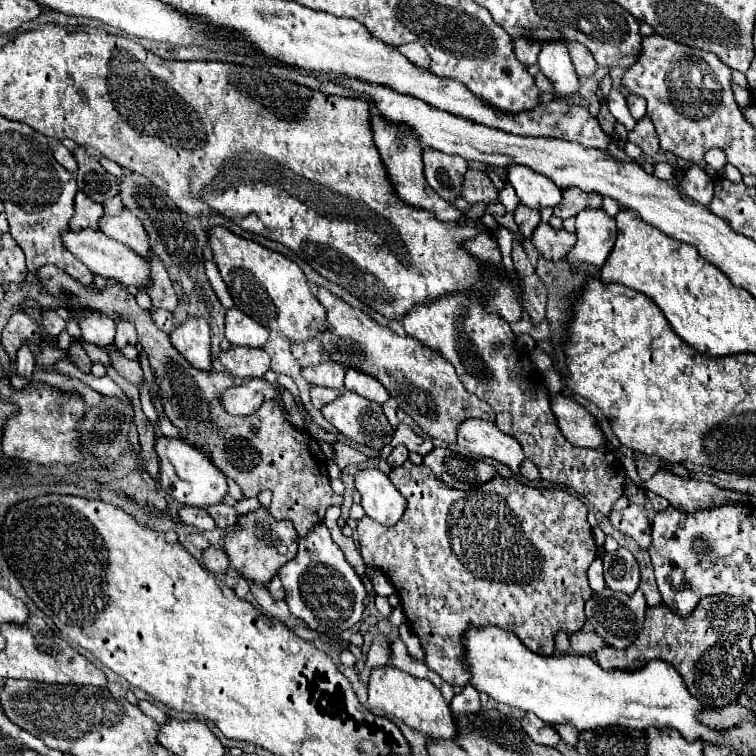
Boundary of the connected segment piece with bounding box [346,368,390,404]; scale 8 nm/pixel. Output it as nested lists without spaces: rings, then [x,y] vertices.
[[[352,368],[346,372],[346,388],[376,404],[384,404],[390,398],[390,394],[382,388],[382,384],[378,384],[378,380],[372,380],[372,376],[366,376],[364,372],[354,372]]]

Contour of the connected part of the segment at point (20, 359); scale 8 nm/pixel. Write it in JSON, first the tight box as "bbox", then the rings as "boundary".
{"bbox":[16,346,34,378],"boundary":[[[22,346],[16,352],[16,372],[22,378],[32,378],[32,372],[34,372],[34,354],[28,350],[28,346]]]}

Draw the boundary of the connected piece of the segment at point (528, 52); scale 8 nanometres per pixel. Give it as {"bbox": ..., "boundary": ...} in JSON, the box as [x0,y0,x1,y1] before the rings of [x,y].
{"bbox":[514,40,540,66],"boundary":[[[514,40],[514,52],[518,56],[518,60],[522,60],[522,64],[532,66],[538,60],[538,52],[540,52],[540,44],[530,44],[530,40]]]}

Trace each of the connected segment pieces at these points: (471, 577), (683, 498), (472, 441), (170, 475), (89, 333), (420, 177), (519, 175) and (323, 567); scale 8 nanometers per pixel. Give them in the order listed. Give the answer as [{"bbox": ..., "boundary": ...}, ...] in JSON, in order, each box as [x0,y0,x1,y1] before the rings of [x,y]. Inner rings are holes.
[{"bbox":[358,460,596,686],"boundary":[[[406,460],[402,466],[392,468],[388,478],[400,490],[400,494],[408,500],[408,508],[406,508],[404,516],[398,520],[398,524],[394,524],[394,526],[382,526],[370,518],[362,518],[358,522],[360,554],[362,554],[366,564],[374,564],[376,568],[380,568],[390,578],[390,582],[394,584],[396,594],[400,596],[400,602],[402,602],[402,610],[406,614],[406,622],[408,622],[410,630],[420,638],[420,644],[426,652],[426,666],[430,670],[438,672],[442,676],[442,680],[446,680],[452,686],[466,686],[470,682],[470,670],[466,666],[466,644],[464,644],[464,636],[466,636],[468,628],[476,628],[476,626],[506,628],[508,632],[514,632],[522,640],[522,644],[526,644],[526,648],[530,648],[532,652],[542,654],[542,656],[550,656],[550,654],[554,654],[554,634],[558,630],[562,630],[566,634],[574,634],[584,626],[584,622],[586,622],[584,604],[592,596],[592,588],[588,584],[586,570],[596,558],[596,540],[594,540],[592,528],[586,520],[588,510],[582,504],[582,500],[578,500],[574,494],[560,490],[560,488],[538,490],[538,488],[530,488],[530,486],[518,482],[516,478],[502,478],[502,476],[494,476],[492,480],[482,484],[480,488],[472,488],[468,492],[462,492],[462,490],[454,490],[454,488],[442,484],[442,480],[438,480],[430,472],[430,468],[426,468],[424,464],[416,466],[410,460]]]},{"bbox":[622,457,748,512],"boundary":[[[624,457],[622,461],[624,466],[624,472],[636,485],[644,486],[647,490],[666,498],[670,502],[670,506],[680,510],[680,512],[696,512],[696,510],[702,510],[706,508],[712,508],[712,506],[724,506],[724,504],[740,504],[740,502],[748,502],[748,496],[744,496],[742,492],[736,492],[736,490],[724,490],[724,488],[718,488],[710,482],[702,482],[702,480],[696,480],[696,478],[682,478],[672,471],[670,471],[664,464],[661,465],[659,471],[652,476],[647,482],[642,482],[637,475],[637,470],[634,461],[629,457]]]},{"bbox":[456,418,524,472],"boundary":[[[476,418],[464,420],[458,426],[456,442],[474,454],[482,454],[506,464],[514,472],[518,472],[518,466],[524,460],[522,446],[512,436],[500,432],[494,422]]]},{"bbox":[154,436,226,506],"boundary":[[[160,436],[154,440],[154,452],[160,462],[160,474],[158,474],[160,490],[166,496],[178,500],[182,506],[212,506],[218,504],[226,494],[226,476],[218,468],[214,468],[210,458],[206,458],[192,444],[186,444],[184,440],[178,438]]]},{"bbox":[78,312,116,348],"boundary":[[[98,312],[78,314],[78,324],[82,328],[82,338],[86,342],[96,344],[100,348],[114,344],[116,324],[112,320],[106,320],[104,316],[98,316]]]},{"bbox":[370,112,464,222],"boundary":[[[370,112],[370,126],[372,126],[372,136],[374,136],[374,144],[378,148],[378,154],[386,166],[388,172],[388,180],[394,188],[394,194],[406,202],[408,206],[414,208],[422,208],[432,212],[438,220],[442,222],[452,222],[452,220],[460,220],[464,214],[450,202],[442,200],[428,184],[424,178],[424,164],[422,164],[422,146],[414,144],[414,136],[410,136],[406,132],[406,128],[394,128],[394,124],[382,124],[382,120],[378,120],[378,112]]]},{"bbox":[508,166,562,210],"boundary":[[[522,166],[510,168],[508,182],[516,190],[522,206],[544,210],[544,208],[554,208],[562,202],[562,192],[556,188],[556,184],[552,180],[546,180],[546,176],[538,176],[530,168]]]},{"bbox":[278,522,364,636],"boundary":[[[322,522],[316,524],[306,538],[298,540],[298,554],[282,566],[278,576],[286,590],[290,612],[320,634],[340,636],[364,616],[364,586]]]}]

